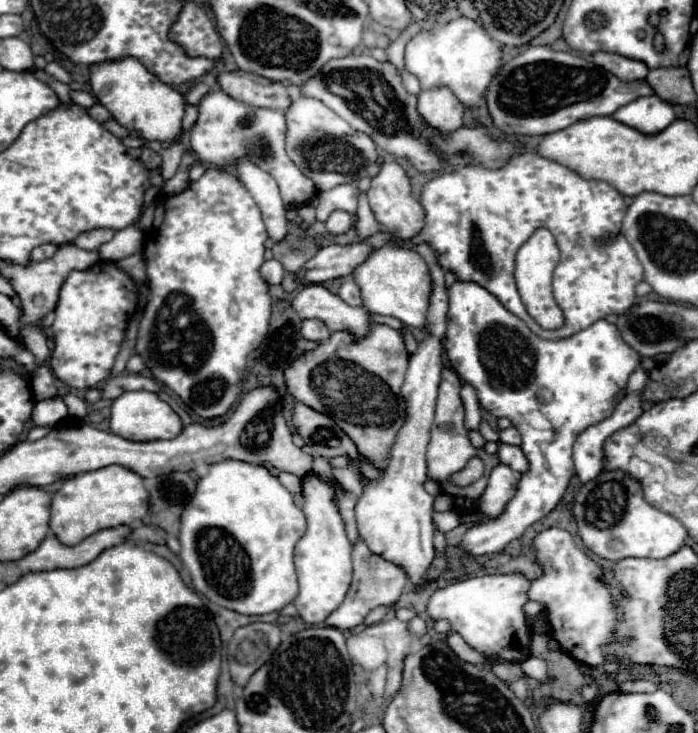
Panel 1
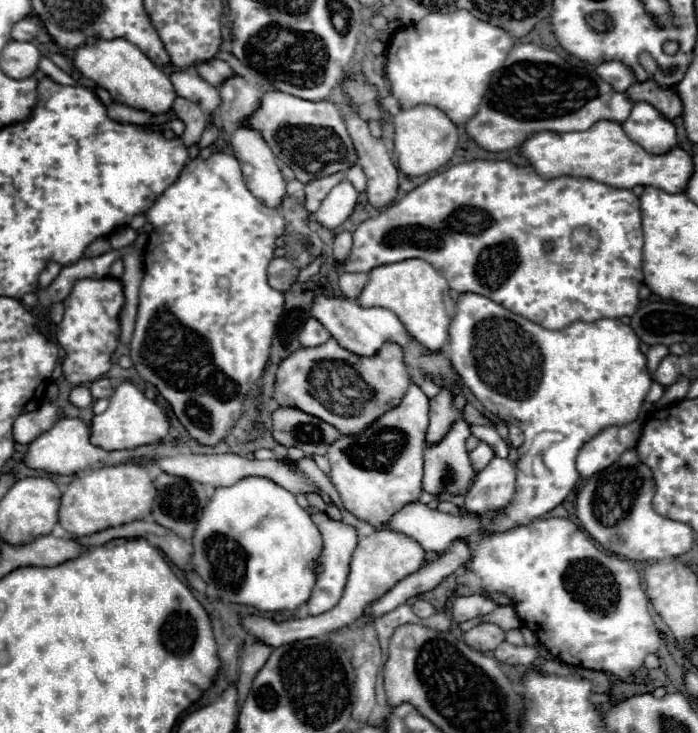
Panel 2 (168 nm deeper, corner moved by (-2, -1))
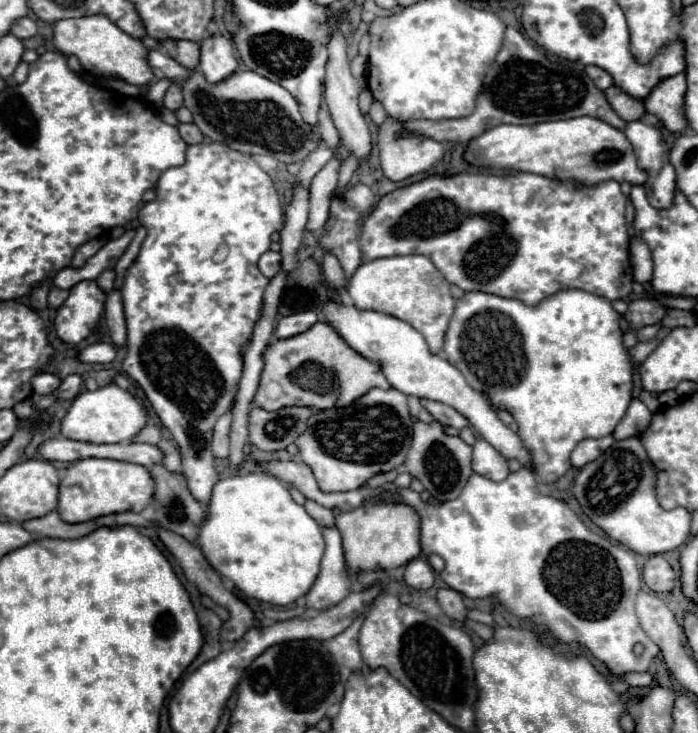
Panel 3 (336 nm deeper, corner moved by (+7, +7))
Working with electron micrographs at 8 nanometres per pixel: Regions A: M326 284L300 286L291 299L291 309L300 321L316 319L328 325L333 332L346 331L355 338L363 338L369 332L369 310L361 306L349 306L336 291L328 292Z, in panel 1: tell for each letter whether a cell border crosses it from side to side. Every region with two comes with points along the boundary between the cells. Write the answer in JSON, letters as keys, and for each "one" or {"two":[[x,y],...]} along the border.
{"A":"one"}

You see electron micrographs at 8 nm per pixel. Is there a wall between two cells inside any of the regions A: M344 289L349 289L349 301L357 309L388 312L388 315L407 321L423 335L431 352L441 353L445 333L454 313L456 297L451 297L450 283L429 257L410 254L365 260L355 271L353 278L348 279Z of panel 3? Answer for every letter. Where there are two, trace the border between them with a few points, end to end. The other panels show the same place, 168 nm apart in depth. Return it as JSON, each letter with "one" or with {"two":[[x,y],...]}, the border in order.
{"A":"one"}

